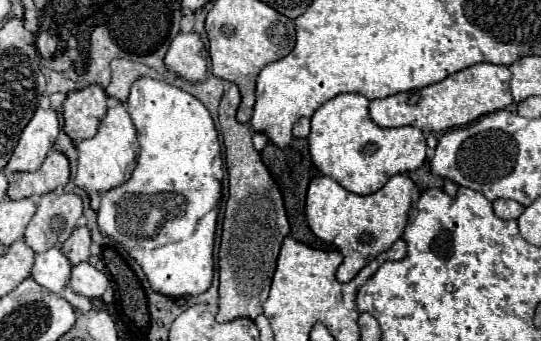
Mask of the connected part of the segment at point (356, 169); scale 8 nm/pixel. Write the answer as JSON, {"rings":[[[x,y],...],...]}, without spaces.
{"rings":[[[338,94],[336,98],[322,104],[312,116],[312,130],[308,136],[310,156],[314,166],[328,178],[334,178],[352,194],[374,194],[380,190],[394,174],[404,174],[418,170],[426,160],[426,138],[422,130],[414,126],[402,128],[380,128],[372,122],[368,114],[368,100],[362,94]]]}

